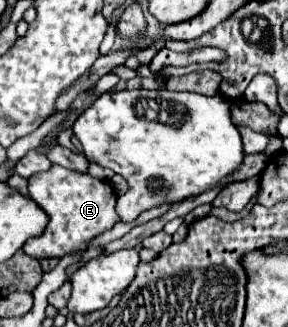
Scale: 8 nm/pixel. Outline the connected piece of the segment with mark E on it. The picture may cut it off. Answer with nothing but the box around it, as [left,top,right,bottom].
[22,165,120,257]

